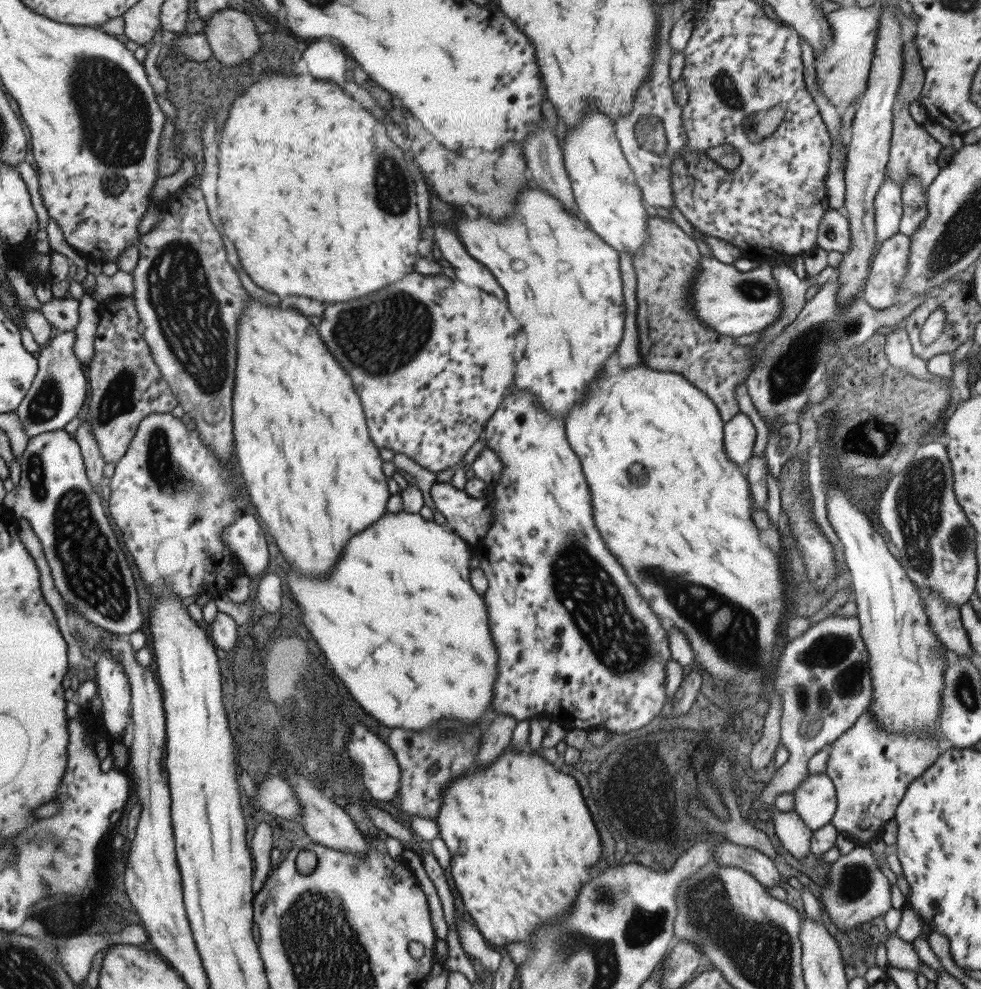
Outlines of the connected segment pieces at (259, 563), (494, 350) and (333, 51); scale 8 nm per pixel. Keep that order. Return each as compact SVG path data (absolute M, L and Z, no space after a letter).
M254 516L237 518L220 532L223 545L244 567L244 574L261 576L267 572L268 551L265 529Z
M415 272L407 274L405 278L399 278L397 282L391 283L389 286L385 285L381 290L367 294L363 298L329 304L321 316L317 332L339 366L351 377L353 388L356 390L362 406L368 437L372 443L378 449L388 448L393 453L405 454L415 464L419 464L435 474L439 470L453 467L454 464L461 461L465 452L469 450L470 446L473 446L473 442L480 439L485 423L497 410L498 404L503 400L503 394L511 386L517 361L522 359L526 345L525 331L522 329L522 325L509 312L505 303L492 294L487 294L477 287L470 287L459 280L450 280L442 274L423 276Z
M315 40L307 44L303 52L303 60L307 66L307 72L313 78L323 78L337 82L343 86L343 74L347 70L347 58L337 42L327 40Z

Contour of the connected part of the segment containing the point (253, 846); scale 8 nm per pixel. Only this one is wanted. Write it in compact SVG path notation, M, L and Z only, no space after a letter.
M259 824L253 830L253 836L249 840L249 850L254 863L253 878L251 883L251 890L255 894L269 874L270 864L270 850L271 850L271 828L267 824Z

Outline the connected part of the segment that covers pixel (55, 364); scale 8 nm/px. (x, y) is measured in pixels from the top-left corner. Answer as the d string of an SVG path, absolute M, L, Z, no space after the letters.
M57 330L55 335L51 335L47 347L39 352L34 379L14 410L27 438L61 430L72 418L75 418L75 414L81 410L85 402L88 382L84 365L73 354L74 340L75 335L72 330Z

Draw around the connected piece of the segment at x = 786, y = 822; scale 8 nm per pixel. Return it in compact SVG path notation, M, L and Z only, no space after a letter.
M771 805L771 816L778 842L791 856L799 860L810 852L810 831L795 812L778 811Z

